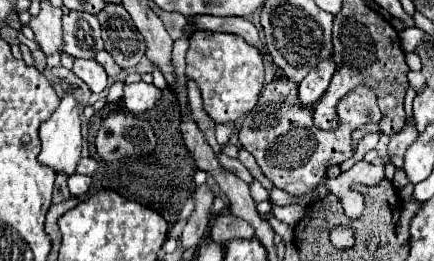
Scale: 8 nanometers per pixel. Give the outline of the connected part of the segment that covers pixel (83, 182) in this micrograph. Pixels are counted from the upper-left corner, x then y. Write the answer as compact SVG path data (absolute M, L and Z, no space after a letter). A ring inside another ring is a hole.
M74 174L74 176L68 178L68 190L70 190L72 196L86 194L88 188L90 188L90 184L92 184L90 176L84 176L84 174Z

